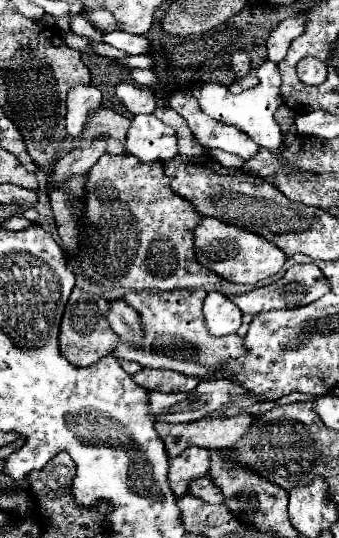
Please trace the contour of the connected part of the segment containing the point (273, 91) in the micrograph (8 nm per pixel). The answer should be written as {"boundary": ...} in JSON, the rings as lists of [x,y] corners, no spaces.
{"boundary":[[[265,60],[255,70],[255,76],[259,78],[259,84],[253,86],[253,88],[249,88],[249,90],[243,90],[239,94],[231,94],[227,90],[227,86],[223,86],[219,82],[197,84],[197,88],[181,88],[181,90],[193,94],[197,98],[201,110],[205,114],[209,114],[211,118],[221,120],[225,124],[237,126],[239,130],[247,132],[259,146],[277,152],[279,144],[281,144],[281,128],[275,122],[275,112],[283,104],[283,100],[281,100],[281,76],[279,76],[279,68],[277,68],[277,64]]]}

